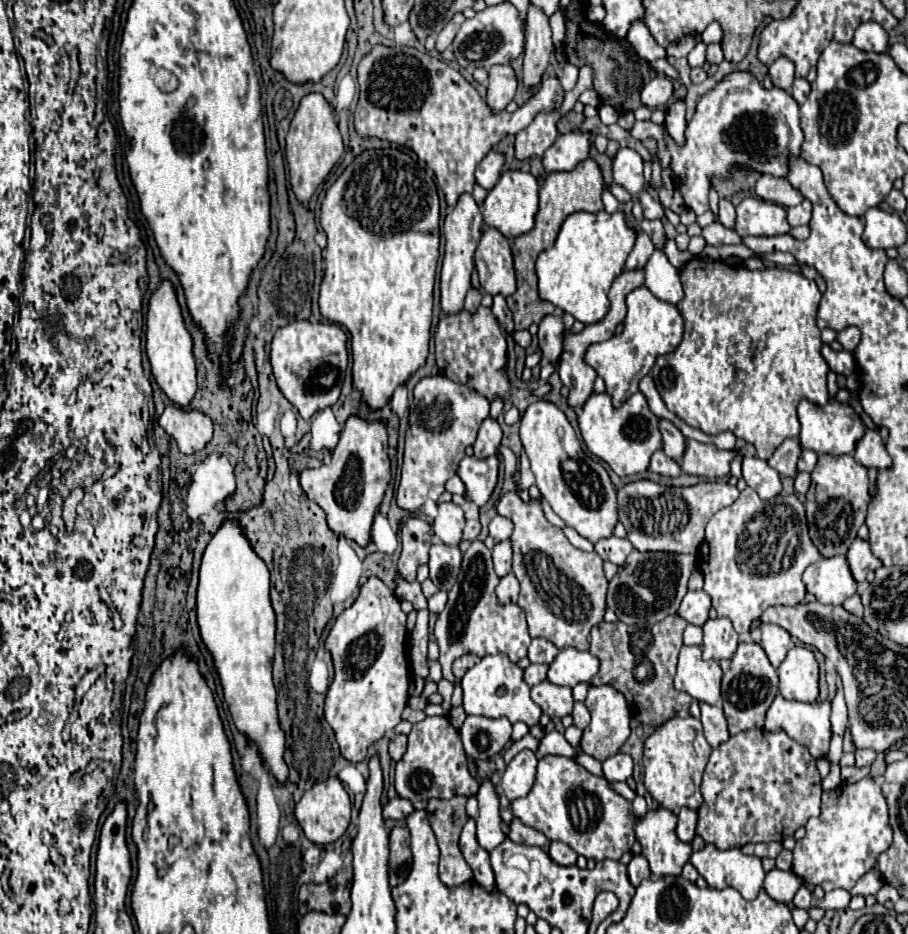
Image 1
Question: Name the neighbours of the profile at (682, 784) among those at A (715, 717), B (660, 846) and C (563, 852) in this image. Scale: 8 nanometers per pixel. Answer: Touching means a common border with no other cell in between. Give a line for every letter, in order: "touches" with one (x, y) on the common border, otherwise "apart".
A: touches (704, 734)
B: touches (668, 809)
C: apart

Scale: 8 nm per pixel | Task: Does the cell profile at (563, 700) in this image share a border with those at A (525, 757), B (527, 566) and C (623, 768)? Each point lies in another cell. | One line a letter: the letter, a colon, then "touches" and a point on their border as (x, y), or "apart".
A: apart
B: apart
C: apart

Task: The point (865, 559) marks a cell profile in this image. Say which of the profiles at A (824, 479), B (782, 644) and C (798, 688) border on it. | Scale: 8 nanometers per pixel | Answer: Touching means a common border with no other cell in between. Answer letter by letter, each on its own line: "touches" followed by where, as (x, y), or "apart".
A: touches (850, 545)
B: apart
C: apart

